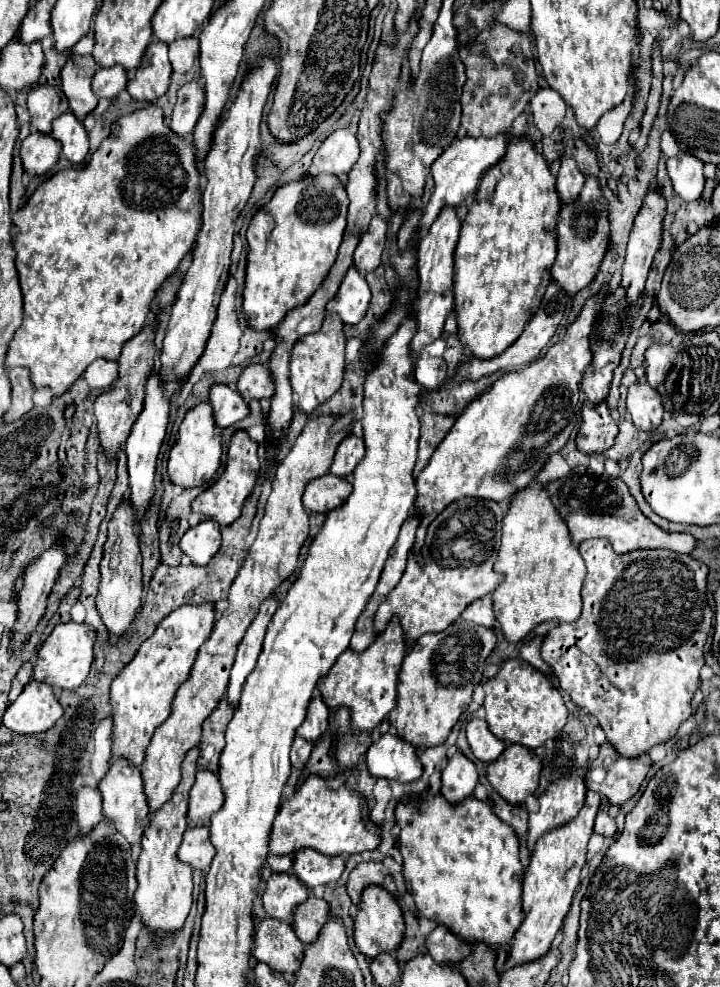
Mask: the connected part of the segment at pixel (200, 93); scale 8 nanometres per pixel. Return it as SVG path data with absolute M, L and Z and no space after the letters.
M190 81L182 85L178 91L178 101L176 101L172 119L170 119L170 129L180 137L188 137L194 131L198 117L202 115L204 103L206 103L204 89L198 81Z

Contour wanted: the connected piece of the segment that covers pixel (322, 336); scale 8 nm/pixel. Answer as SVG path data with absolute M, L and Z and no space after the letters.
M326 315L324 325L318 333L306 335L296 341L290 359L290 383L294 389L294 403L306 413L314 413L328 397L340 389L344 375L344 347L346 335L344 325L338 315Z

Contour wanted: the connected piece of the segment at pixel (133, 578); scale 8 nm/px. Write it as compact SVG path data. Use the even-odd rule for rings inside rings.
M124 501L112 521L108 523L108 541L104 545L104 557L100 563L100 591L96 597L96 605L98 605L98 613L104 621L104 625L110 631L110 643L114 645L122 633L126 629L130 629L128 625L134 621L136 611L140 607L140 599L142 599L142 555L140 555L140 547L138 547L138 535L136 535L136 527L134 527L134 511L130 509L130 505Z

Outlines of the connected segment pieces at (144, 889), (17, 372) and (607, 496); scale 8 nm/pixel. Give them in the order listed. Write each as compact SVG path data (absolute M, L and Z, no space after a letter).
M194 747L186 753L182 761L182 779L174 789L174 795L150 817L150 825L142 835L142 853L138 857L138 889L134 893L134 903L136 903L136 911L140 911L142 915L144 925L148 925L148 929L156 935L156 941L180 929L192 907L192 869L182 861L178 861L176 853L182 843L182 835L188 827L186 821L188 791L194 785L194 777L198 771L196 769L198 757L200 757L200 747Z
M24 367L10 369L10 381L12 381L12 407L4 415L4 423L12 423L20 419L24 413L28 413L34 407L32 393L34 385L30 381L30 371Z
M572 469L566 477L548 483L548 495L560 515L566 519L574 543L606 537L616 553L628 553L636 549L670 549L686 555L690 555L698 543L692 535L668 533L650 523L648 517L644 517L638 509L620 477L610 477L606 473L594 475L590 469Z

